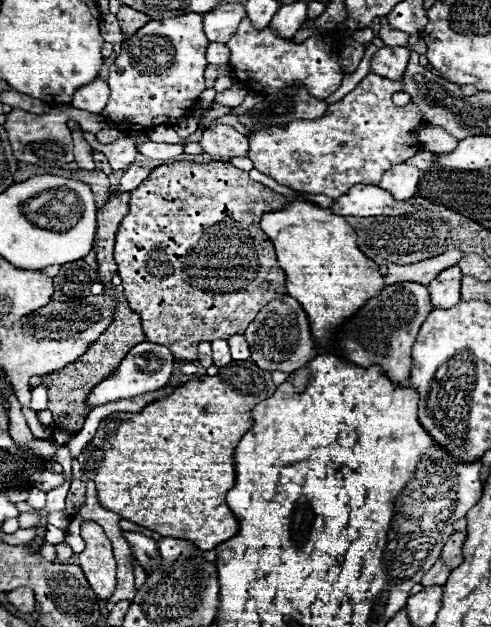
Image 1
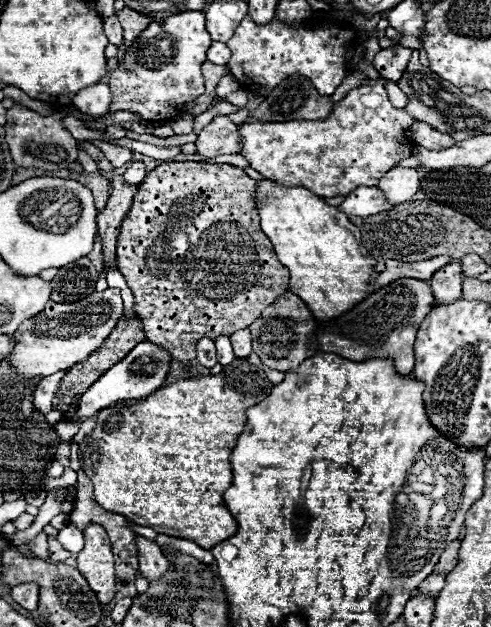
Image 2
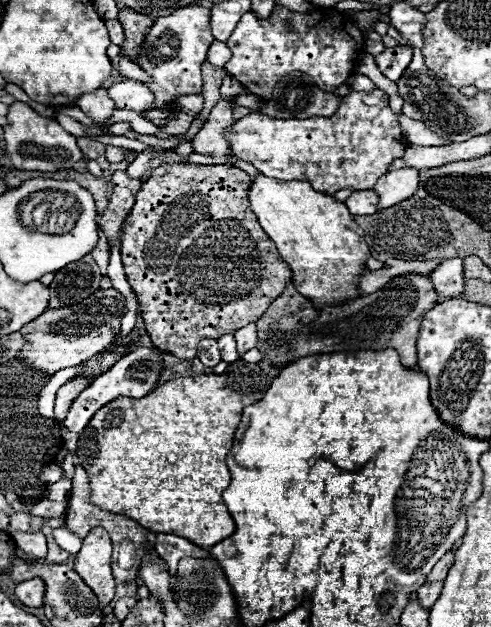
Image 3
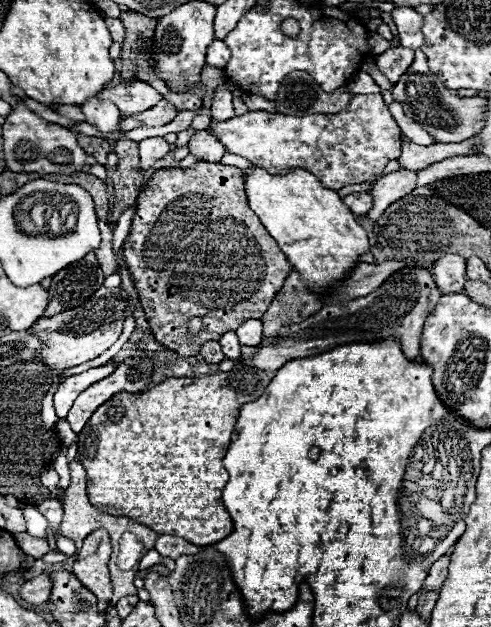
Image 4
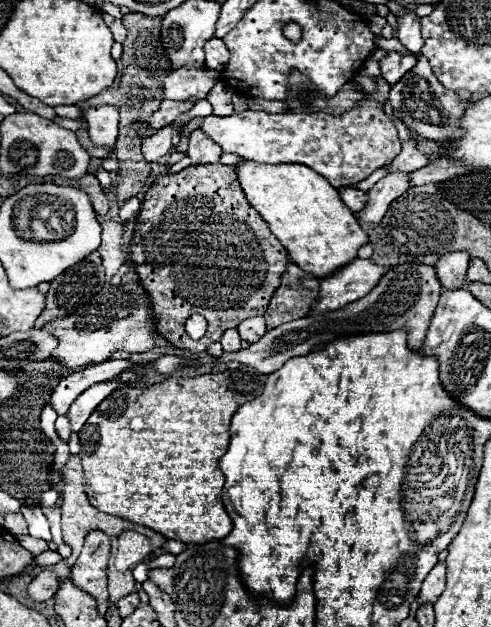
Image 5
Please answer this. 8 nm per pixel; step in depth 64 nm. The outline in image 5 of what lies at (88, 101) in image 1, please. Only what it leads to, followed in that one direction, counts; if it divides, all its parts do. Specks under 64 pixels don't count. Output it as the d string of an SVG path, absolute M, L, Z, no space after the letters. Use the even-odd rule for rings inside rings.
M116 106L86 108L86 122L92 142L112 152L118 140L118 108Z

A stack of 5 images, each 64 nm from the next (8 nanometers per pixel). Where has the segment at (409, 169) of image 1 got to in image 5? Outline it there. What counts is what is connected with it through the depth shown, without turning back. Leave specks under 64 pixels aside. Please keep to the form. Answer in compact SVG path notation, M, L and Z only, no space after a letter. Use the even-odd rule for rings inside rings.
M394 172L394 174L388 174L384 176L382 180L378 180L368 192L368 204L364 206L364 210L360 210L356 216L364 222L370 222L370 224L378 224L388 206L400 196L404 194L406 190L410 188L410 178L406 172Z

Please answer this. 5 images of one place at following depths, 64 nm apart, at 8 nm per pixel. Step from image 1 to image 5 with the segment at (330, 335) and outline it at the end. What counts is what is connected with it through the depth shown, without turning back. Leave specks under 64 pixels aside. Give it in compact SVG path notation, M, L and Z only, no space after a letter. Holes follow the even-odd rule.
M240 158L240 162L236 164L236 174L238 174L238 182L240 182L250 206L262 214L262 218L270 226L272 234L276 234L276 238L288 250L290 260L296 262L300 268L316 274L316 278L326 278L336 268L354 260L358 248L368 242L368 234L360 228L352 210L348 210L344 206L344 202L340 202L338 190L332 188L312 168L308 168L304 164L302 166L300 164L258 164L258 162Z

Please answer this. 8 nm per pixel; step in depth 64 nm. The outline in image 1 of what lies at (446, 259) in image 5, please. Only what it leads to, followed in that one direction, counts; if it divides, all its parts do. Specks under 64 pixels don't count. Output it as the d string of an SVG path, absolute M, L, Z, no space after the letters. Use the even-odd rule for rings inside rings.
M450 266L442 270L428 284L432 306L444 310L444 306L454 306L456 302L460 302L460 282L462 282L462 272L458 266Z

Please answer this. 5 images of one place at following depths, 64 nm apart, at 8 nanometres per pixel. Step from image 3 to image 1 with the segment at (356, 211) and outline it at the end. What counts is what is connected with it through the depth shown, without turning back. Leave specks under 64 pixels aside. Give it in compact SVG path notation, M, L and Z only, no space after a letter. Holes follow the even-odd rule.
M354 186L348 194L336 198L332 212L340 216L402 216L406 212L416 210L416 204L412 200L408 202L396 202L386 190L380 190L378 186Z

